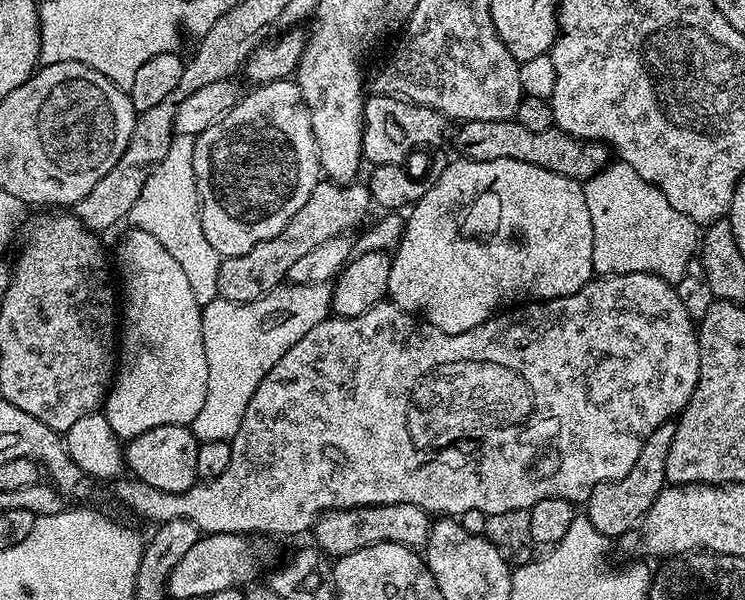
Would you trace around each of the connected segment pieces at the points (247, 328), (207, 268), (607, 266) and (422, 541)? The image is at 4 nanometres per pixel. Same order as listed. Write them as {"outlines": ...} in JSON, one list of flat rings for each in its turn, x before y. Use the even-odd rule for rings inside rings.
{"outlines":[[[292,284,267,292,262,298,235,304,219,298,203,305,202,342,206,350,208,385,206,402,198,418,190,425,197,440,231,441,242,426,246,406,254,390,274,370,274,366,296,342,302,342,318,322,329,319,332,312,332,284]],[[173,135,170,150,166,150,166,158,158,162,156,169,146,178,146,186,142,186,142,194,138,194,138,202,127,214,132,228,146,230,178,261,178,266,190,276,218,276,221,256,214,246,206,242,206,234,202,234,202,218,200,217,200,195,196,189,194,178,194,146,195,136]],[[623,162,609,163,608,167,583,181,586,207,590,210,590,222,594,226,594,250,592,270,600,276,621,276,631,272,645,272,660,276,663,280,675,282,686,274,686,266,698,252,698,226,686,214,674,210,662,194,634,166]],[[378,504,362,508,334,508,325,511,314,525,315,545,329,557,339,558,375,544,401,544,413,550,428,543,433,517,413,504]]]}

